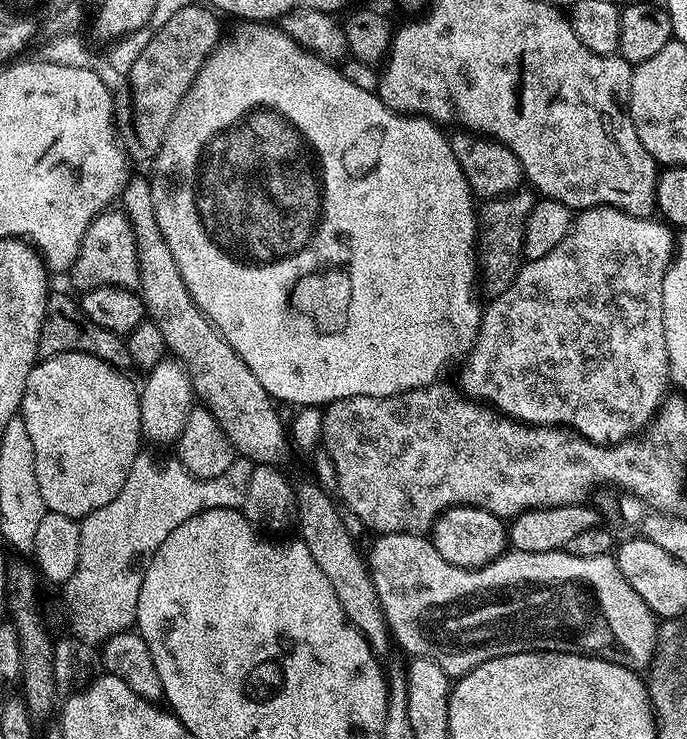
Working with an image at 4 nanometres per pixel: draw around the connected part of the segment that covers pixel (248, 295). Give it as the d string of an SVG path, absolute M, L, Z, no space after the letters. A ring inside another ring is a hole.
M240 22L237 25L237 28L229 36L227 33L213 48L211 54L204 59L200 73L194 78L188 93L176 107L176 113L166 130L164 141L160 143L156 158L150 164L154 214L158 218L162 238L166 238L166 246L170 246L170 254L174 254L174 262L178 262L178 270L182 274L182 282L186 282L186 290L190 290L194 303L216 325L216 331L223 336L225 342L240 355L242 362L246 362L246 366L250 366L254 378L262 382L262 386L273 401L285 400L288 404L296 404L295 406L327 406L336 400L345 400L351 396L397 396L415 388L425 388L428 384L437 383L439 376L436 375L439 374L440 367L451 356L458 355L463 344L464 347L471 345L474 339L474 321L478 316L478 308L476 312L476 304L472 301L471 292L472 280L474 284L478 276L478 253L475 249L478 208L474 203L472 187L466 182L466 174L462 174L462 166L458 166L458 158L454 158L451 139L447 135L444 137L440 133L443 131L433 121L393 112L381 102L376 92L367 92L361 90L359 86L353 86L335 63L307 52L302 46L298 46L298 42L294 42L286 33L280 31L279 27L268 22Z

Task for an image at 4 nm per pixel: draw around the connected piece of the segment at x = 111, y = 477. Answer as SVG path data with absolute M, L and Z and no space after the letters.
M63 352L60 356L41 359L30 370L30 378L26 378L26 390L20 403L19 415L26 422L26 430L30 434L30 443L34 446L34 474L38 474L38 490L42 490L44 507L47 511L57 512L77 522L90 515L94 510L106 506L106 502L114 502L126 486L126 474L130 474L130 466L134 466L134 458L141 455L142 435L140 431L140 393L138 384L128 377L121 369L107 364L102 358L91 356L85 352Z

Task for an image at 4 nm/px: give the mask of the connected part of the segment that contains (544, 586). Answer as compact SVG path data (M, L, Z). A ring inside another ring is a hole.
M389 532L387 534L380 534L375 537L376 541L372 544L372 556L370 552L370 571L372 574L372 581L374 586L378 590L378 598L380 599L380 605L384 611L384 618L388 622L388 627L390 629L391 635L396 636L396 640L409 652L409 657L412 658L423 658L426 660L432 660L438 666L442 666L442 670L450 678L459 678L466 675L470 670L474 670L478 666L482 666L482 662L490 662L494 658L499 656L509 656L510 654L518 654L519 652L579 652L581 654L587 654L589 656L598 656L605 660L613 660L616 664L625 665L633 670L644 670L651 665L652 658L656 654L656 629L658 627L657 617L652 613L651 610L646 606L646 602L642 600L640 595L634 590L634 586L630 586L630 582L626 580L622 574L622 570L616 564L615 555L609 554L607 556L599 556L598 558L578 558L577 556L572 556L566 551L558 552L543 552L542 554L534 554L533 552L518 552L515 550L505 551L503 556L499 556L494 562L490 562L484 568L459 568L454 566L450 562L446 562L446 558L442 558L442 554L438 554L438 550L433 546L431 539L424 534L413 534L411 532Z

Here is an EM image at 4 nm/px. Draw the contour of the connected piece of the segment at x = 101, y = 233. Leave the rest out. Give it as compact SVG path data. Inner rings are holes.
M105 210L92 219L70 269L72 284L81 293L95 288L135 289L140 283L136 243L128 217L123 211Z

